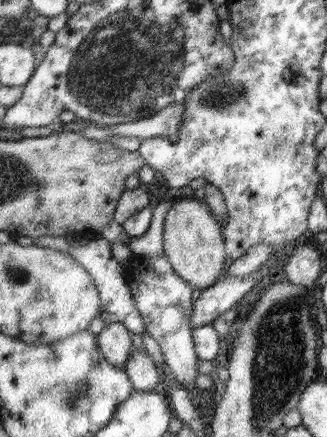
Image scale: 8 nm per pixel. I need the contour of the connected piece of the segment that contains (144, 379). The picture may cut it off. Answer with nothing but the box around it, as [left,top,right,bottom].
[124,347,160,391]

